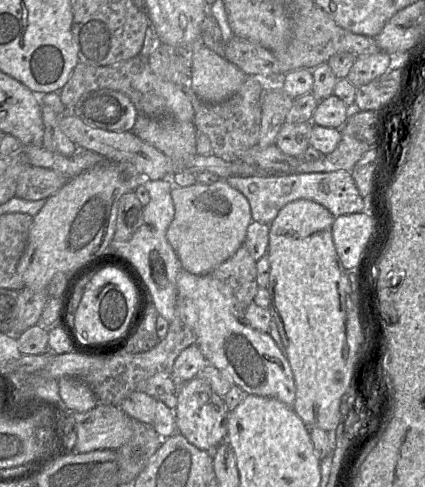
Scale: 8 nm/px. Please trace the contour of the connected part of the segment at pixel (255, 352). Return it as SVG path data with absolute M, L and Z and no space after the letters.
M181 269L177 277L177 295L190 300L196 308L196 344L209 364L221 370L247 394L273 397L288 406L293 405L296 387L288 360L269 333L259 332L246 322L245 310L228 285L210 273L195 275Z

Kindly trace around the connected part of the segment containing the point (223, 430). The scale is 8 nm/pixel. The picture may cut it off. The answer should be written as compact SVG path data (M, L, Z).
M200 378L179 383L177 406L174 409L177 431L200 450L213 452L226 441L228 411L223 397L213 391L211 386Z

